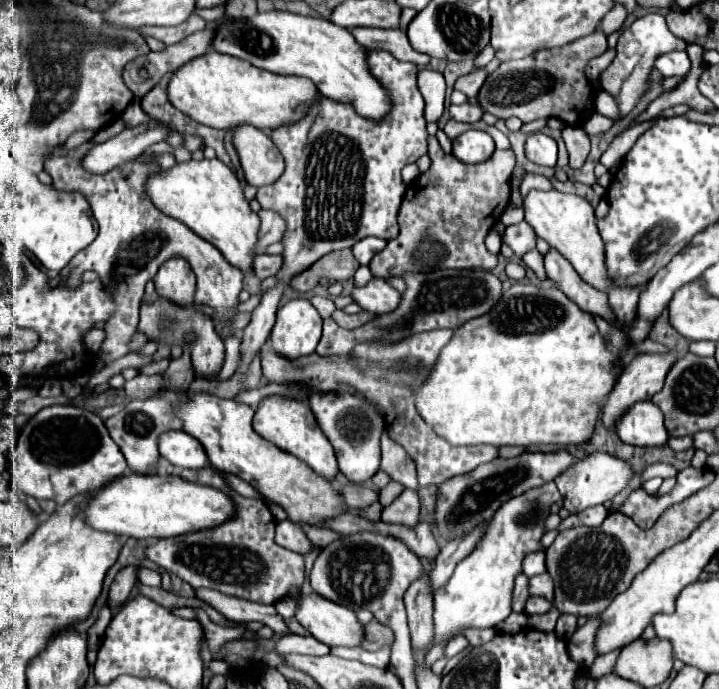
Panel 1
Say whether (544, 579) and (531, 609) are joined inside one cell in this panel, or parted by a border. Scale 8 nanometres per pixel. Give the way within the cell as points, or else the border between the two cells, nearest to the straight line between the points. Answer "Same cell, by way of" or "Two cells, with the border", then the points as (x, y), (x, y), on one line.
Two cells, with the border (531, 596), (535, 595), (544, 597), (544, 599), (547, 599), (550, 603), (553, 603)

